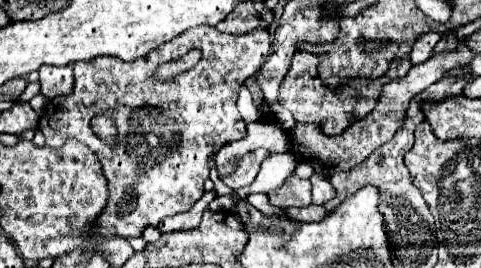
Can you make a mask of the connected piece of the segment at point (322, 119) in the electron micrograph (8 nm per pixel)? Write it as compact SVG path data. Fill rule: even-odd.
M296 52L294 60L292 60L292 68L288 70L282 86L280 86L280 102L284 108L290 110L294 114L294 118L298 122L316 122L324 128L324 132L328 134L340 134L346 126L348 126L348 112L354 110L356 100L352 100L352 84L344 84L340 88L340 92L332 92L320 78L318 78L318 70L316 70L316 56L308 54L308 52Z

